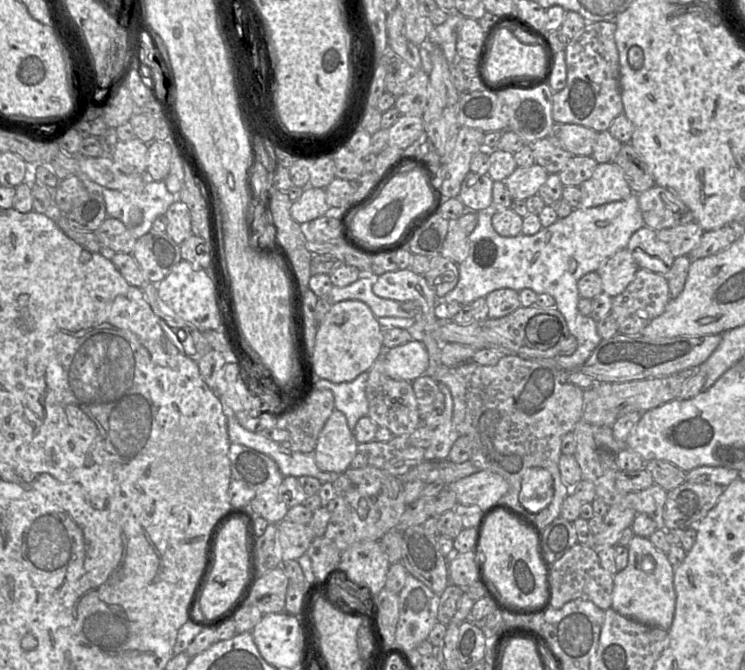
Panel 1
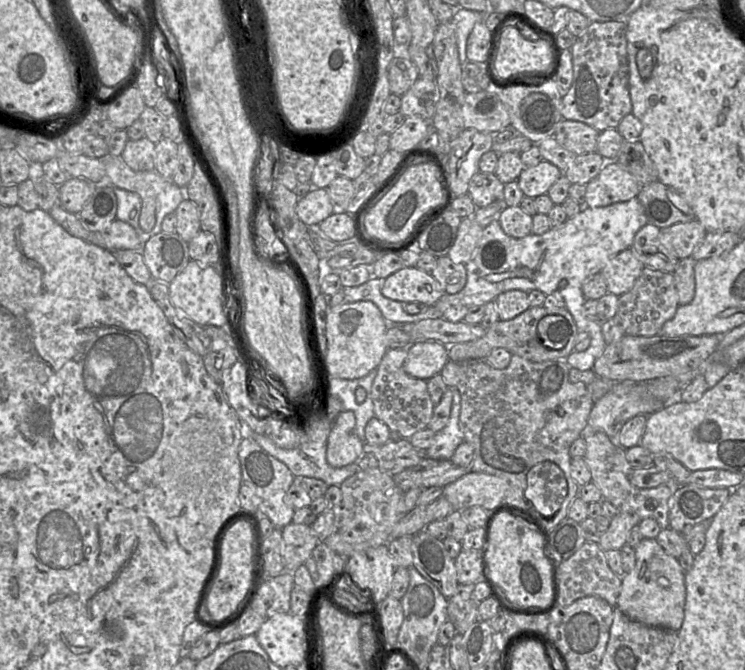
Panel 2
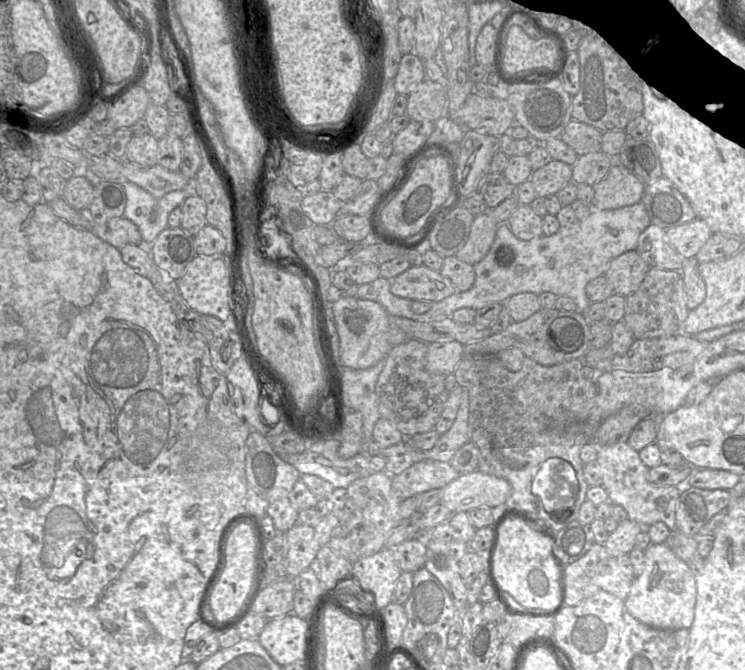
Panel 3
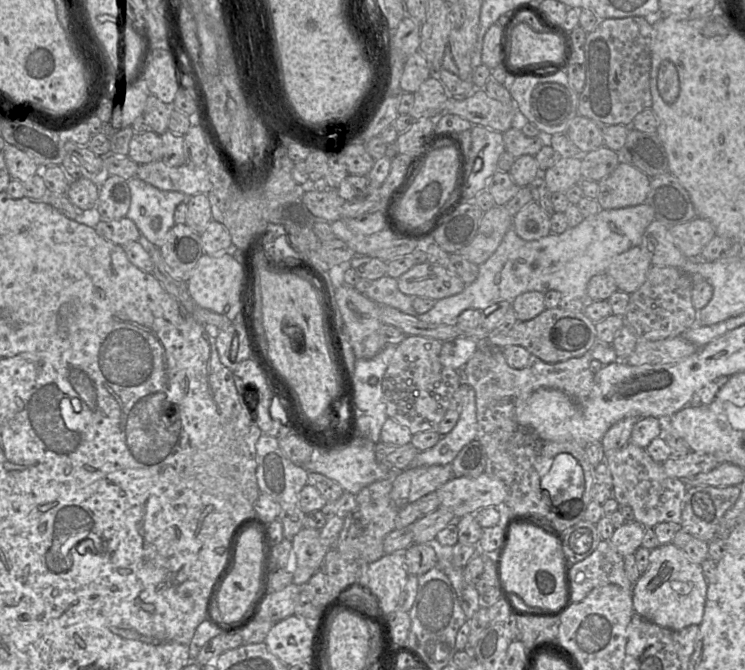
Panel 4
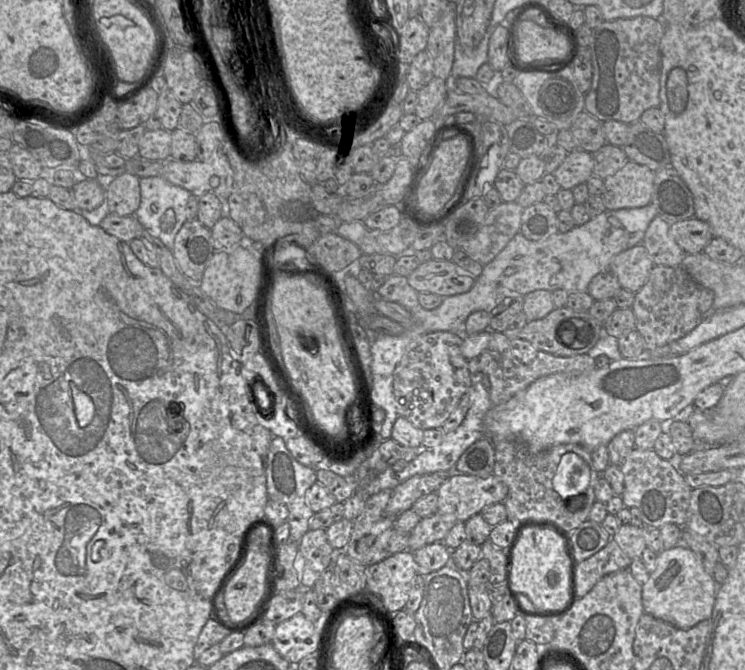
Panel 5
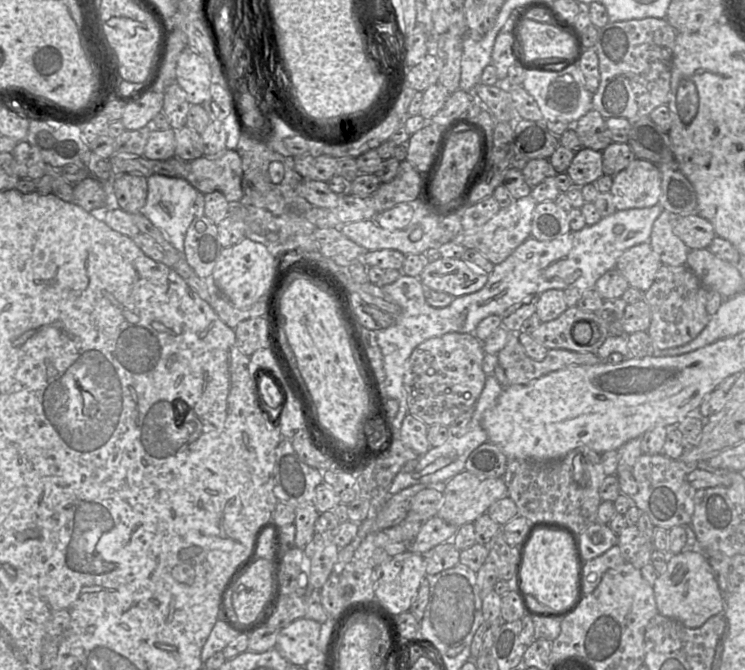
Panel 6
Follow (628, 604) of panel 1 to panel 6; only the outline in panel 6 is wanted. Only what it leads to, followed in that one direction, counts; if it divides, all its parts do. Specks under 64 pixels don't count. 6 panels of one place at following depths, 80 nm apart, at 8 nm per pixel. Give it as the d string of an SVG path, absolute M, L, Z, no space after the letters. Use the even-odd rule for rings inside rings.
M684 549L672 555L666 570L658 576L652 587L658 613L688 628L698 628L711 617L724 612L724 594L708 558L699 549Z

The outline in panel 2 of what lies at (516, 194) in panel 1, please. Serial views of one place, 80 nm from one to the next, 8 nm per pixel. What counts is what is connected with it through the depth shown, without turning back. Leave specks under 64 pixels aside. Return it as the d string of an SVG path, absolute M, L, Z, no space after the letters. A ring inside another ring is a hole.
M543 160L536 166L526 167L517 179L525 196L536 198L547 194L550 187L563 175L554 164Z

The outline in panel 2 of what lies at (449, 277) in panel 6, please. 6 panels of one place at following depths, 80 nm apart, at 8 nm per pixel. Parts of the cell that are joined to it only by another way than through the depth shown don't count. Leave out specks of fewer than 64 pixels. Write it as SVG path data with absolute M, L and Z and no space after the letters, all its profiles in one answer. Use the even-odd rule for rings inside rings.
M403 267L384 280L382 294L400 302L421 302L434 305L444 294L441 284L417 267Z

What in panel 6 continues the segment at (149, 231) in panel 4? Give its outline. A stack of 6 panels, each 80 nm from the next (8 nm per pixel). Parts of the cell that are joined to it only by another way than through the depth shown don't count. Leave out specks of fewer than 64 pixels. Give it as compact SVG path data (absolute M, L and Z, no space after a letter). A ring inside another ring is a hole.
M153 174L147 177L147 197L140 213L166 236L175 249L183 253L187 229L196 218L194 203L197 196L198 190L184 178Z

